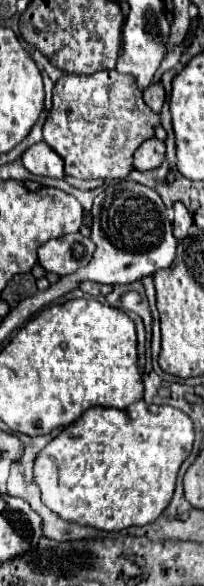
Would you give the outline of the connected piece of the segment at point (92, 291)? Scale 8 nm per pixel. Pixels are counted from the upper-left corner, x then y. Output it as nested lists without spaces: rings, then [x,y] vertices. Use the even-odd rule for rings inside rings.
[[[80,281],[78,285],[86,295],[92,295],[92,297],[98,297],[98,295],[108,295],[112,291],[110,285],[102,285],[102,283],[94,283],[94,281]]]

